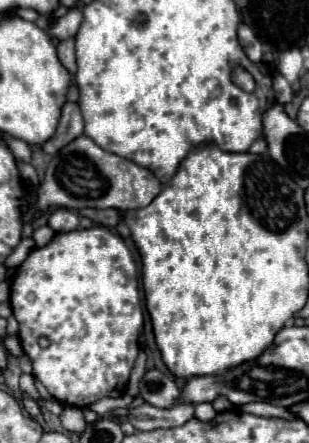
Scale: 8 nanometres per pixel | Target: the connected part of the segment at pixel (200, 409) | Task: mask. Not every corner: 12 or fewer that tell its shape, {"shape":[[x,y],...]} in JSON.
{"shape":[[211,403],[195,405],[194,417],[211,421],[216,415]]}

